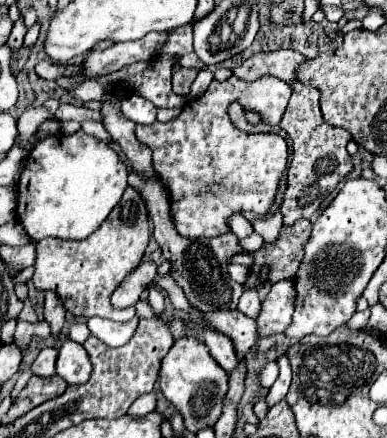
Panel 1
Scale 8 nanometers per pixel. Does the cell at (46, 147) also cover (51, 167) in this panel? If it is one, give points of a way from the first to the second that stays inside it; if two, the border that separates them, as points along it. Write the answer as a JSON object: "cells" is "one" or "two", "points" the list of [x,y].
{"cells":"one","points":[[51,157]]}

